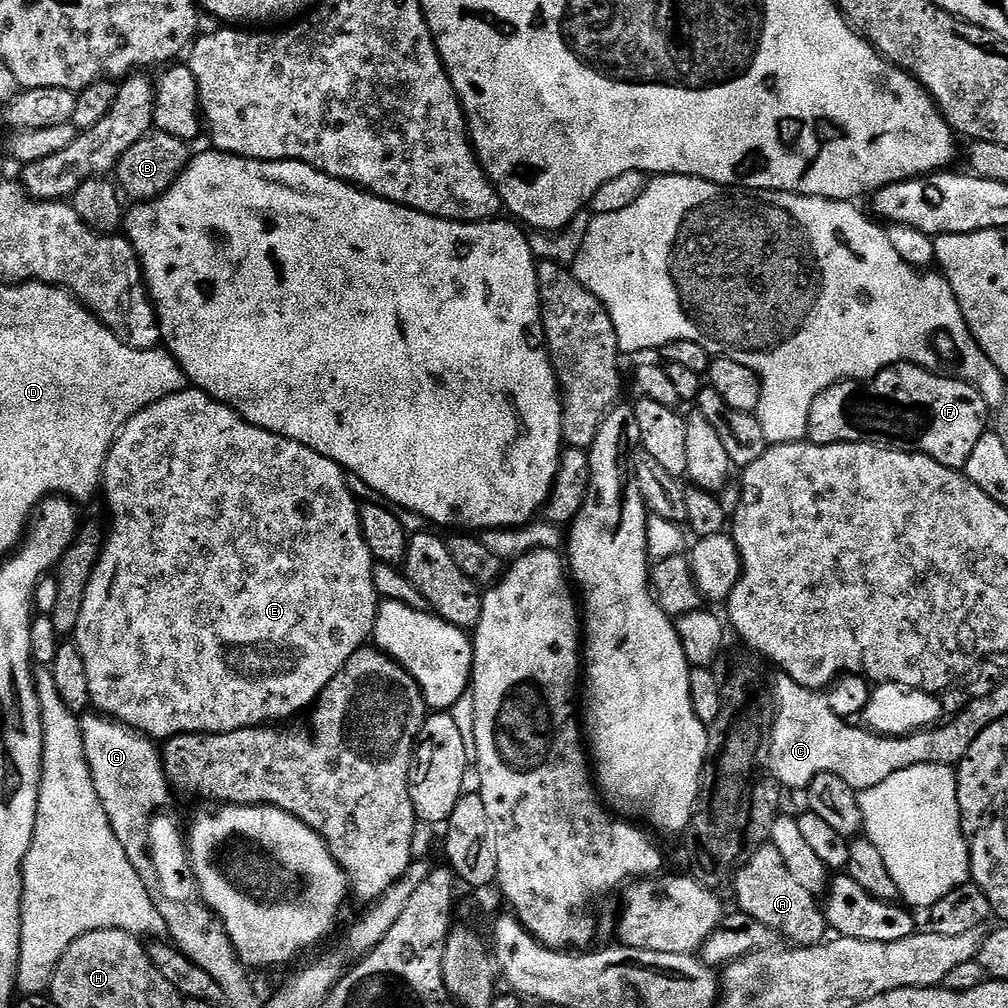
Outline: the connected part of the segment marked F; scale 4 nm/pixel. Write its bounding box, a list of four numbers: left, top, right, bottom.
[807,362,990,469]

